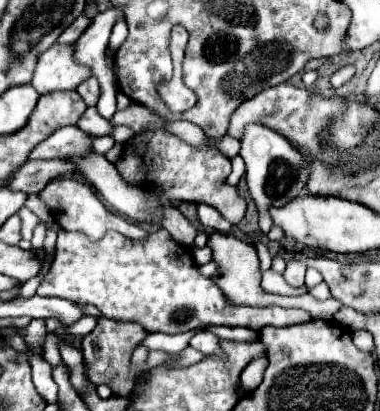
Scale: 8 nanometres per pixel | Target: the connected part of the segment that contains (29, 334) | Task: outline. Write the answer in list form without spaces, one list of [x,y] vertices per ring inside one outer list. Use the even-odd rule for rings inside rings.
[[[42,318],[40,320],[32,320],[24,328],[24,334],[22,334],[26,346],[38,356],[42,356],[42,340],[44,340],[44,336],[46,336],[46,320],[42,320]]]

